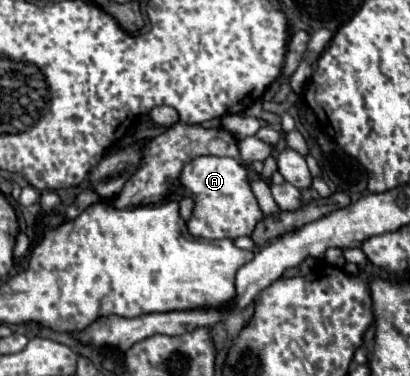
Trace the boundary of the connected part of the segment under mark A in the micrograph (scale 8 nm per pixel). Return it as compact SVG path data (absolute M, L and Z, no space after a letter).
M200 156L184 166L180 182L194 198L194 214L188 220L188 230L198 238L238 238L252 236L262 220L262 210L250 190L250 176L246 168L234 158Z

